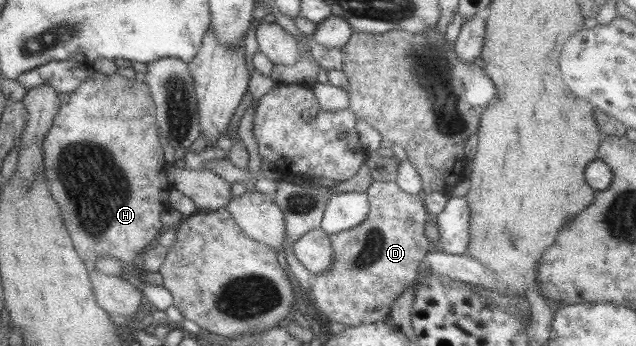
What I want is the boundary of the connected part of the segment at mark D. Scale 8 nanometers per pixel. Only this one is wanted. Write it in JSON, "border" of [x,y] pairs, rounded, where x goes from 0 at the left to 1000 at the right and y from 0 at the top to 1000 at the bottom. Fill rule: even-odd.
{"border":[[[585,523],[574,561],[580,590],[574,636],[553,662],[516,679],[524,720],[524,757],[517,763],[517,775],[495,792],[494,821],[487,829],[486,858],[500,893],[498,905],[511,910],[520,934],[536,934],[542,945],[580,936],[612,913],[618,867],[640,827],[651,829],[659,809],[656,772],[675,711],[667,671],[675,618],[668,610],[662,566],[640,561],[624,540],[621,523]]]}

